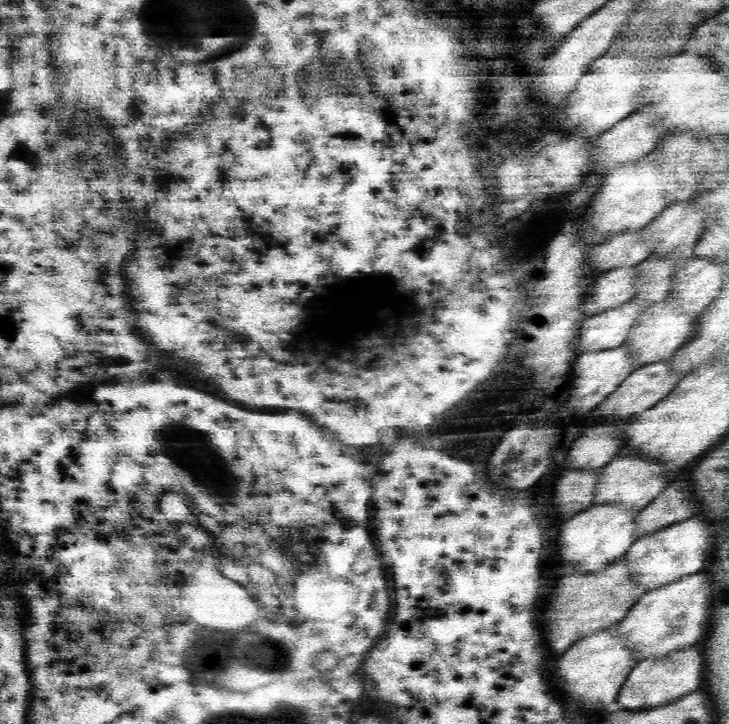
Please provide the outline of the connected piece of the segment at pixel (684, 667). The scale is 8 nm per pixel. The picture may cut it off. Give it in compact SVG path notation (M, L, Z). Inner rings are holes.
M690 648L664 658L640 660L623 683L615 704L620 704L622 708L654 708L670 704L672 700L698 690L702 686L702 674L705 672L702 658L704 656L696 648Z

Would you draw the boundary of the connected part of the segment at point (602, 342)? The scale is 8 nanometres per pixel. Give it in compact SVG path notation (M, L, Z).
M629 300L616 308L609 308L586 316L579 328L578 348L580 350L608 350L623 346L630 328L638 316L642 314L643 308L638 300Z

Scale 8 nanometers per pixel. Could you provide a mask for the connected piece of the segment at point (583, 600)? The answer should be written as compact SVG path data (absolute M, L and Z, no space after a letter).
M623 559L616 560L592 574L568 574L560 578L560 582L552 588L550 594L550 608L544 612L544 632L548 640L548 628L550 628L550 648L554 652L566 652L576 640L582 636L597 633L604 629L613 628L622 621L630 607L642 598L646 589L630 580L627 572L627 564Z

